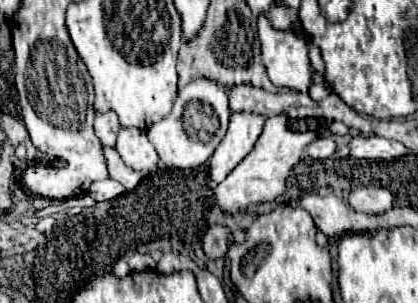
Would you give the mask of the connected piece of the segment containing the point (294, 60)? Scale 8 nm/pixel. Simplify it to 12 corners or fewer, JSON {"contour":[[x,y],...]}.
{"contour":[[258,16],[262,64],[278,88],[308,92],[308,42]]}

